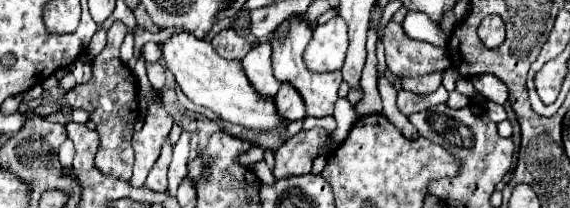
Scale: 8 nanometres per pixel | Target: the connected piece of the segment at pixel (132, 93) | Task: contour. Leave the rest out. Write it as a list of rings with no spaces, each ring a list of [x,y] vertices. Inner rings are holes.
[[[114,23],[108,29],[108,43],[98,57],[92,59],[92,77],[84,85],[72,87],[64,95],[64,105],[70,109],[84,109],[90,115],[90,121],[96,123],[96,133],[100,135],[100,147],[96,153],[96,169],[104,175],[112,175],[124,181],[132,177],[134,151],[130,145],[134,123],[138,119],[138,101],[136,101],[136,81],[134,75],[120,61],[120,43],[126,35],[124,23]]]

